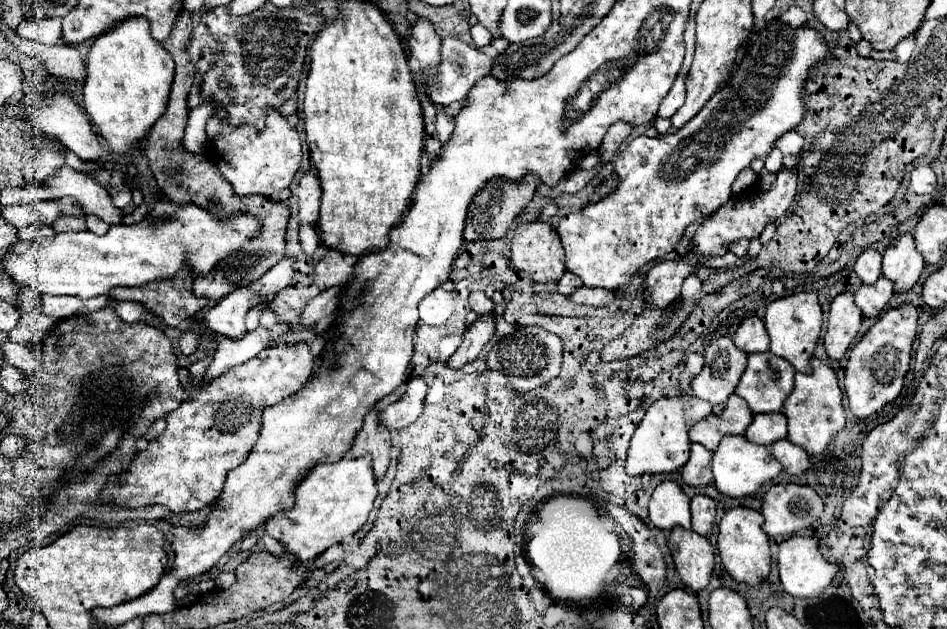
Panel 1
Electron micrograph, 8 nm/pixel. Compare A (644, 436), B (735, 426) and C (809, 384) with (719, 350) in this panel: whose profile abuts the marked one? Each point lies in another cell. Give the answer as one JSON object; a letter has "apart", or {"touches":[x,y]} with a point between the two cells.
{"A":{"touches":[701,398]},"B":{"touches":[727,398]},"C":"apart"}

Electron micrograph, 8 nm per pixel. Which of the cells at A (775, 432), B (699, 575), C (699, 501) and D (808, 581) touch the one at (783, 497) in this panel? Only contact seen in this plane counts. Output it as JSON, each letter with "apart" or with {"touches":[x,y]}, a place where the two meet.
{"A":"apart","B":"apart","C":"apart","D":{"touches":[791,535]}}

